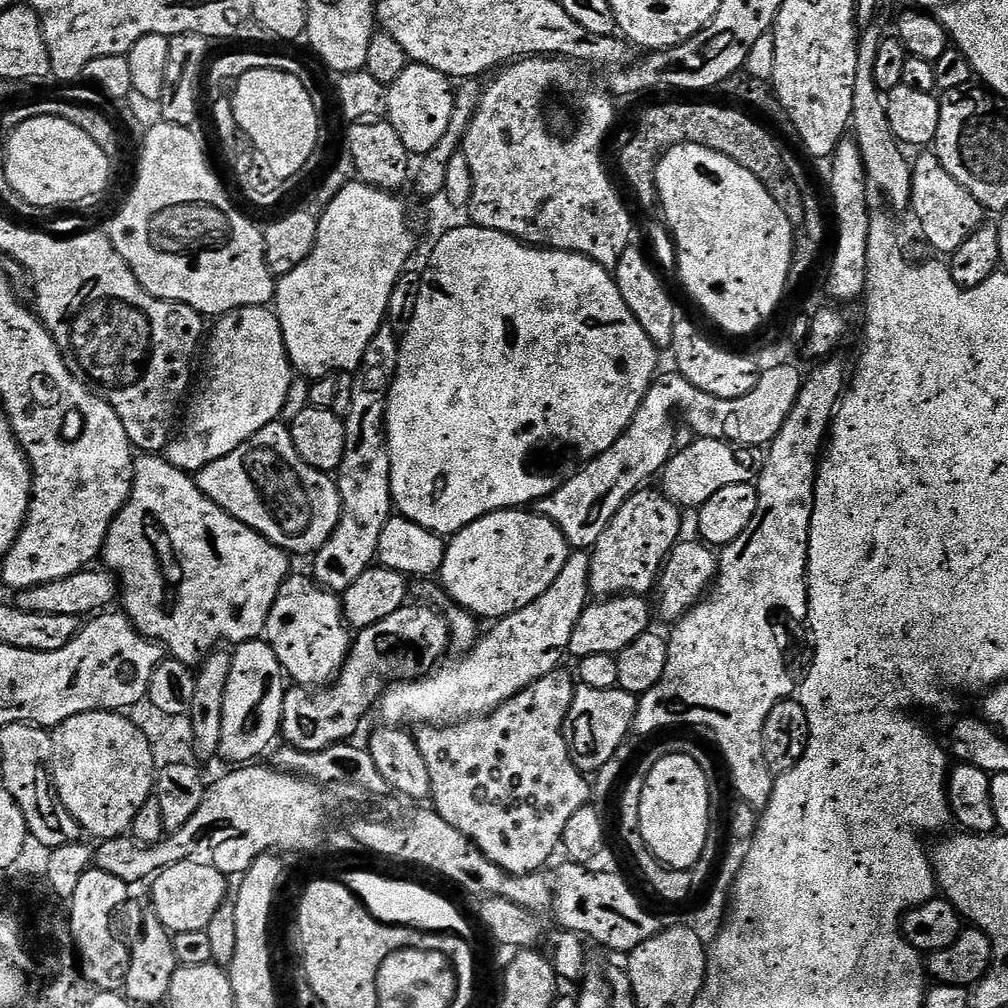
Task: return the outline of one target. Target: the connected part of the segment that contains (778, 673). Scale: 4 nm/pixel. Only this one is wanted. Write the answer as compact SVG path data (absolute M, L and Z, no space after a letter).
M834 359L817 363L813 367L816 369L807 373L800 387L798 402L794 402L794 410L790 410L790 418L786 418L782 430L778 430L764 456L764 469L760 471L756 484L758 510L754 510L750 526L746 526L734 542L719 549L718 571L710 591L699 604L671 625L672 636L667 637L666 670L658 686L639 697L636 705L634 728L644 736L659 728L672 728L675 724L709 728L724 751L724 760L732 771L736 792L741 796L739 799L757 810L763 809L772 797L774 783L774 773L762 750L762 728L766 726L770 710L774 710L780 700L789 699L798 688L797 681L792 681L792 672L784 657L784 640L776 633L776 624L772 619L779 612L800 622L808 618L808 535L812 504L816 500L818 457L829 439L832 418L846 391L844 364Z

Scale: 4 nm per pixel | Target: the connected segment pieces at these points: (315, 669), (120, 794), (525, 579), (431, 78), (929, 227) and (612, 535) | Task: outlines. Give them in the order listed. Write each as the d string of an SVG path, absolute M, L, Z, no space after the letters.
M289 575L274 598L264 636L285 673L300 686L327 686L339 677L354 643L344 618L344 605L337 593L315 583L311 575Z
M87 712L62 722L51 733L52 759L50 771L54 791L69 817L73 816L97 841L125 835L134 822L134 814L154 792L152 748L143 732L120 712Z
M505 510L491 512L478 522L470 522L461 532L457 532L446 544L446 558L438 573L438 580L444 583L446 591L452 595L453 605L465 608L477 618L485 616L488 622L495 622L503 616L514 614L534 602L558 578L562 566L566 566L570 555L568 539L562 530L545 516L532 510Z
M409 63L402 75L388 85L386 119L398 130L398 138L402 138L406 150L415 155L417 152L417 157L423 158L442 142L442 134L446 134L450 126L450 114L454 114L455 101L454 84L449 77L438 70L430 70L430 66Z
M920 154L915 158L912 164L912 200L911 211L915 212L916 220L920 223L920 228L924 231L924 236L937 248L940 252L951 254L957 252L962 244L985 223L986 210L976 201L974 194L970 194L970 190L966 190L958 182L954 182L954 178L950 178L950 174L946 174L946 170L940 165L940 159L935 154Z
M645 486L635 492L610 518L610 526L602 530L602 538L590 549L590 582L591 595L596 598L610 596L643 596L657 587L664 562L673 548L681 543L680 505L674 503L663 491Z

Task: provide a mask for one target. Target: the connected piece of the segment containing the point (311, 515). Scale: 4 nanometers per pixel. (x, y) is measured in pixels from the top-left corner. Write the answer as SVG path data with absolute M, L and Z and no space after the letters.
M284 422L262 426L258 434L242 442L242 446L226 454L226 458L218 458L218 462L210 462L210 466L195 473L194 479L202 494L206 494L219 508L293 557L308 558L315 554L328 541L330 534L334 534L340 521L340 491L336 489L335 479L329 473L314 470L314 466L302 462L294 450L291 427Z

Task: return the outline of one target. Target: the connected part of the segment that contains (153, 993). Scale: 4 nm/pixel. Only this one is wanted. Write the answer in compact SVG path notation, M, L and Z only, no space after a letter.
M129 903L118 916L119 931L130 945L122 992L136 1004L156 1004L167 997L170 982L178 967L172 936L147 903L131 904Z

